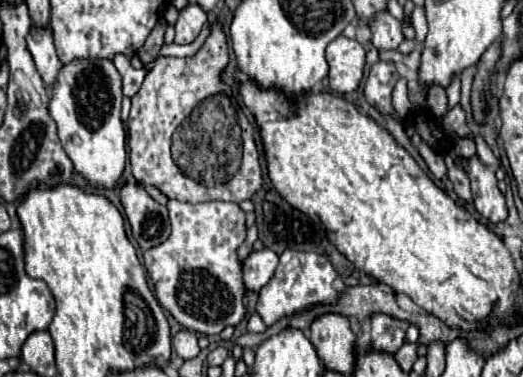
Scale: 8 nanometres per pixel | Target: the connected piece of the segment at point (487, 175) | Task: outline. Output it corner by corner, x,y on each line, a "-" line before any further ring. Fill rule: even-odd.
473,156
469,160
469,178
471,178
471,188
473,188
473,204
477,212
487,218
493,224
505,222
507,218
507,204
503,194
497,188
497,178
495,172
491,172
479,156

